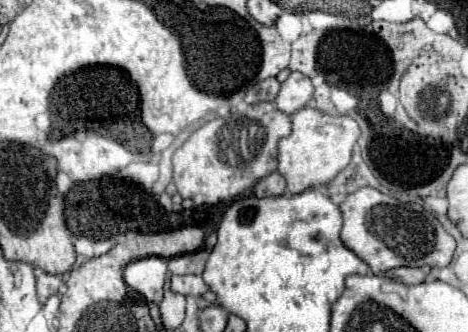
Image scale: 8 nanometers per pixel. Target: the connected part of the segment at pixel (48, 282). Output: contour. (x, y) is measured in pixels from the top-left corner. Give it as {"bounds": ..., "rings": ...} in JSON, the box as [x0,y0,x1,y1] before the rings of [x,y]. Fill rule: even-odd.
{"bounds":[36,272,62,302],"rings":[[[42,272],[42,274],[38,276],[38,286],[36,286],[36,288],[38,288],[38,298],[44,302],[44,300],[48,300],[52,294],[58,294],[60,282],[62,282],[60,276],[52,276],[52,274]]]}

